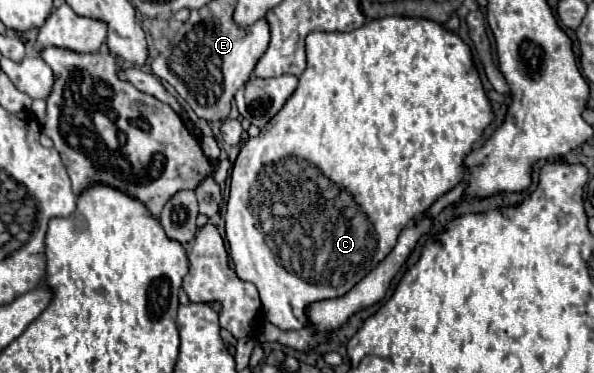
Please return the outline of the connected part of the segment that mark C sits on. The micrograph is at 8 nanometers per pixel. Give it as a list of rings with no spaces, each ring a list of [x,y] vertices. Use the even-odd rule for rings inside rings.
[[[386,16],[368,20],[352,32],[312,32],[306,38],[308,66],[300,76],[296,92],[288,98],[282,110],[260,130],[256,138],[248,138],[240,146],[240,154],[230,174],[230,198],[226,204],[226,240],[230,256],[240,280],[256,284],[262,300],[266,320],[282,330],[302,330],[306,326],[306,306],[324,298],[344,296],[356,282],[360,282],[378,262],[382,262],[396,244],[404,226],[422,216],[442,194],[462,182],[464,158],[476,142],[480,142],[486,126],[494,120],[490,102],[482,88],[478,70],[472,62],[470,48],[440,24],[422,18]]]

